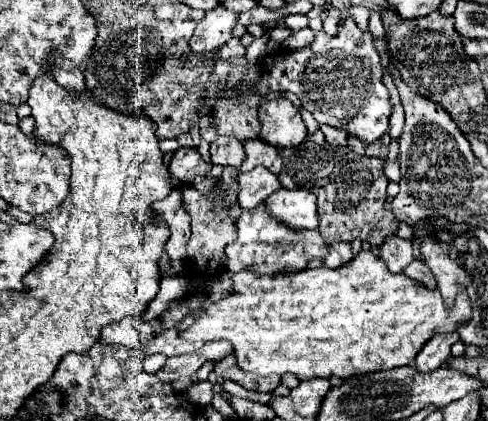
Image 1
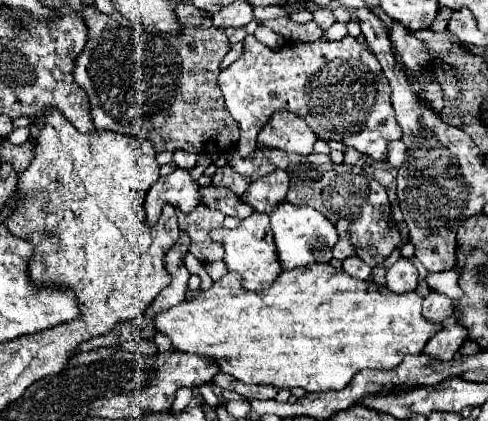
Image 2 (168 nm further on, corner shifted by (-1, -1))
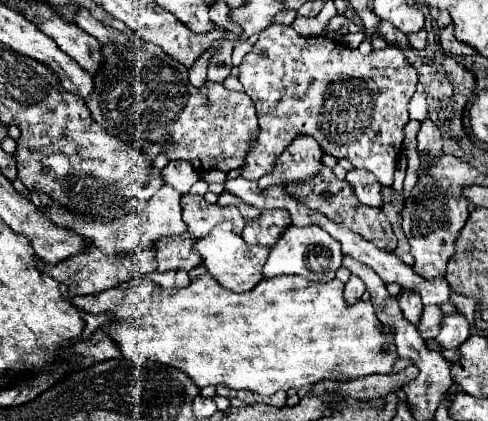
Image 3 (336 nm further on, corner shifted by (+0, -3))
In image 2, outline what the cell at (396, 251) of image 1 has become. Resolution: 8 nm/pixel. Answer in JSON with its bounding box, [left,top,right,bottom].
[386,258,418,292]

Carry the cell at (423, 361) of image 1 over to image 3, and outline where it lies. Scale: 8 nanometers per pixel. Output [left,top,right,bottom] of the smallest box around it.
[437,312,469,350]

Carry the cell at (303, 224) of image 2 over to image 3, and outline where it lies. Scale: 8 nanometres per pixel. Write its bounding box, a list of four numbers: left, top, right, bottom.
[263,226,343,282]

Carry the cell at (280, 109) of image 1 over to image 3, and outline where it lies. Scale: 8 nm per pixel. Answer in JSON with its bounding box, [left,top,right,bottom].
[259,136,323,190]

